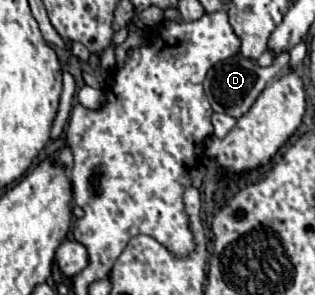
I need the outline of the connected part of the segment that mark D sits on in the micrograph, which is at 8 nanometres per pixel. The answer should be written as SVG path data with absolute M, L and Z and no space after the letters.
M288 52L286 54L280 54L278 60L268 66L268 68L262 68L256 64L256 60L250 60L250 58L244 58L242 54L234 54L232 58L216 64L208 74L206 74L206 80L204 80L204 92L208 96L208 102L212 106L212 110L224 110L228 112L228 116L232 118L240 118L244 116L250 106L254 104L254 98L260 96L260 92L274 80L274 76L288 66Z

